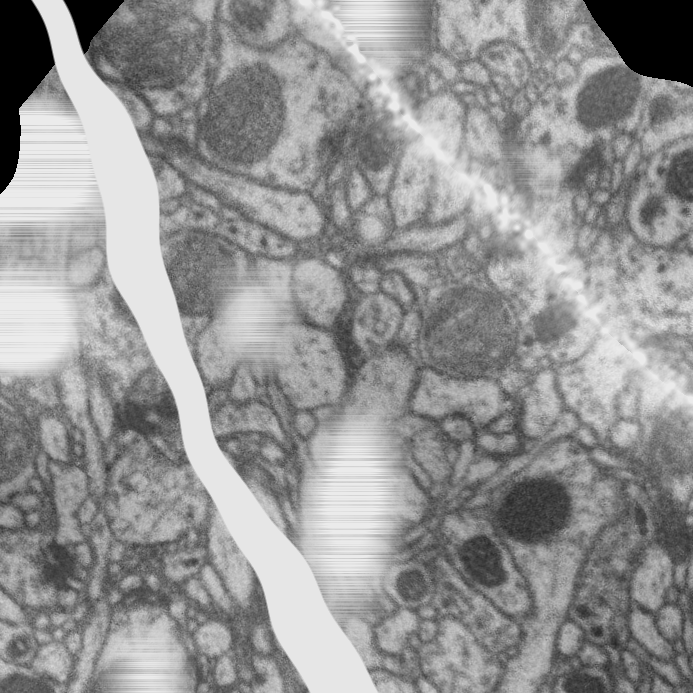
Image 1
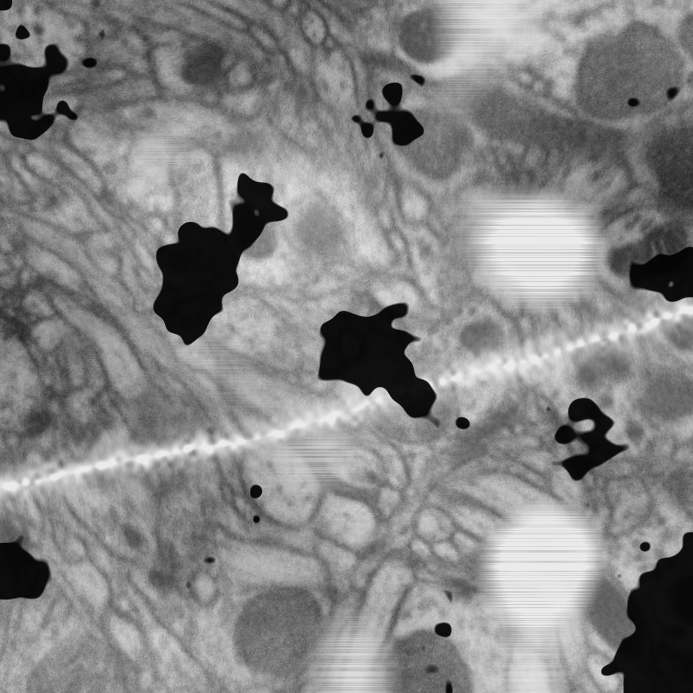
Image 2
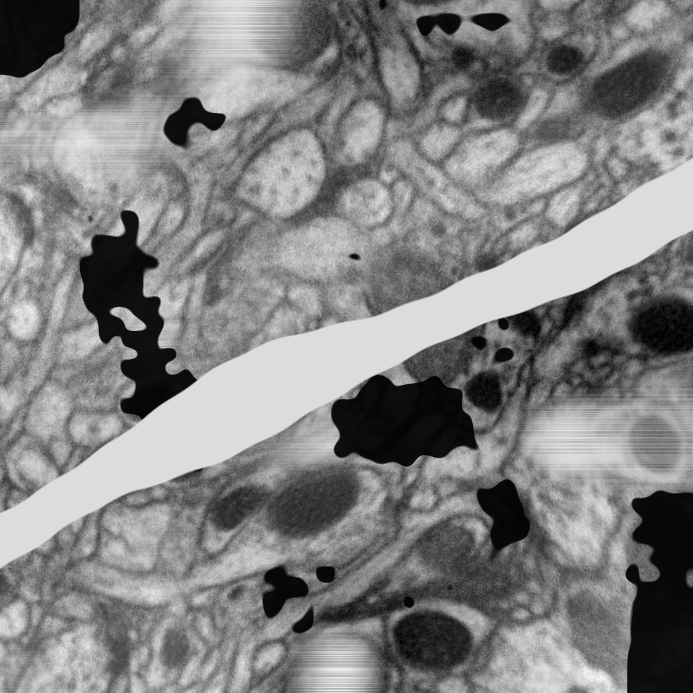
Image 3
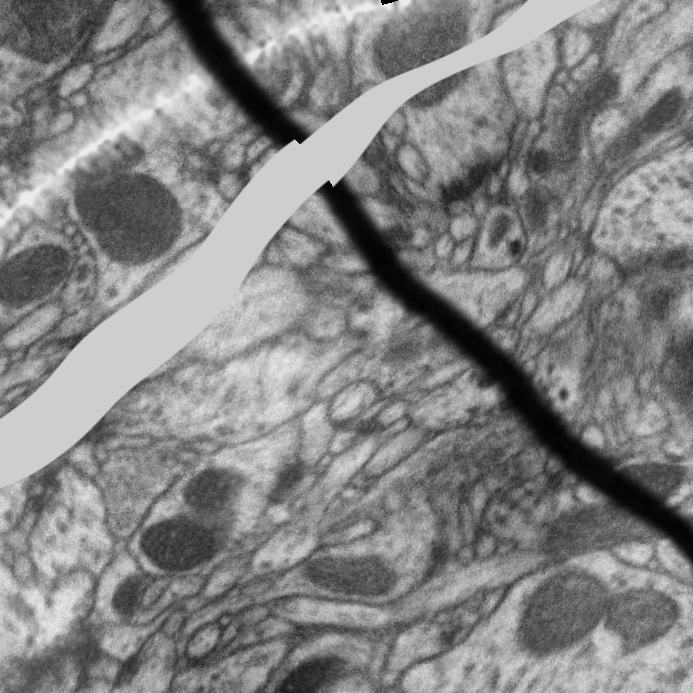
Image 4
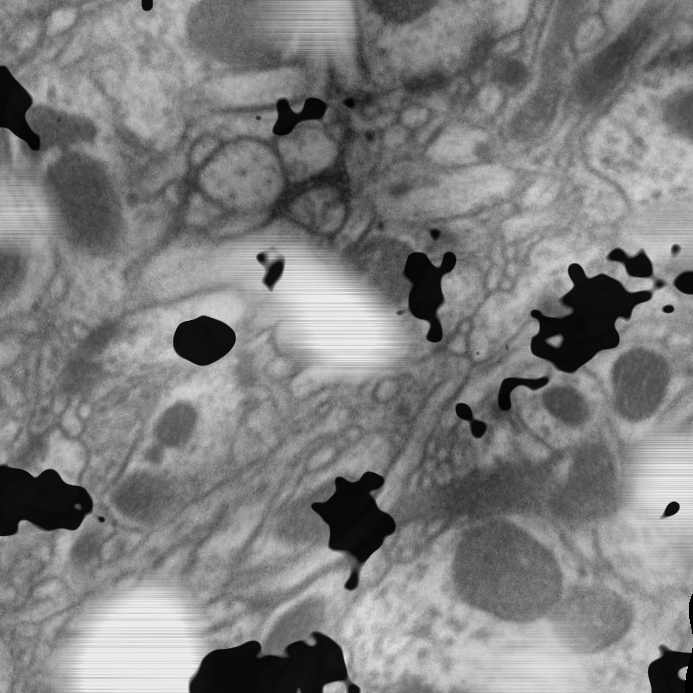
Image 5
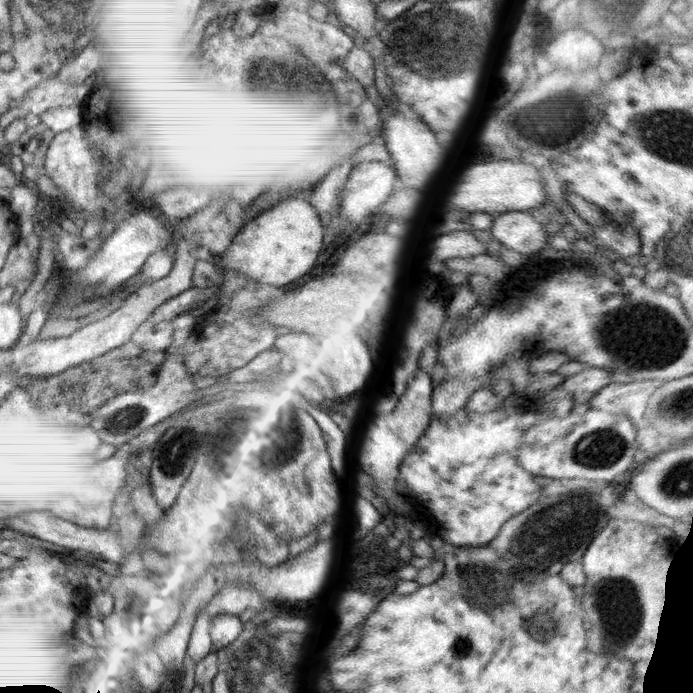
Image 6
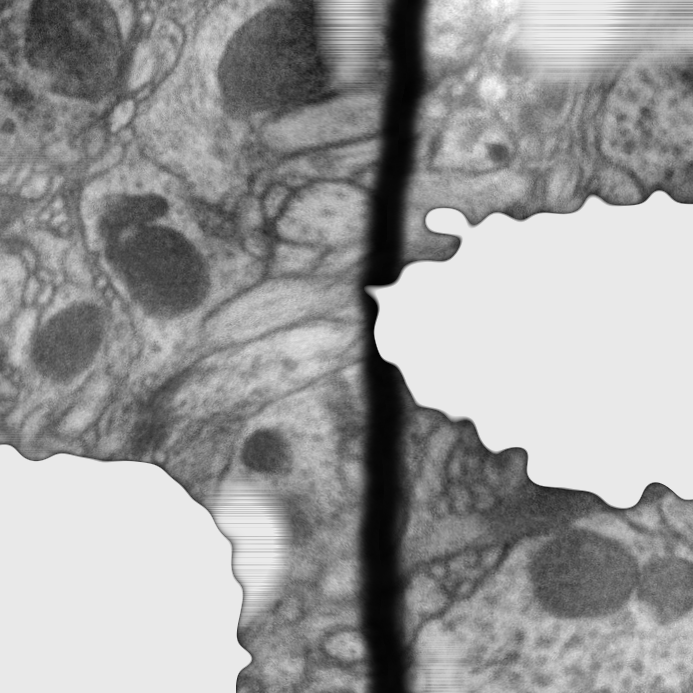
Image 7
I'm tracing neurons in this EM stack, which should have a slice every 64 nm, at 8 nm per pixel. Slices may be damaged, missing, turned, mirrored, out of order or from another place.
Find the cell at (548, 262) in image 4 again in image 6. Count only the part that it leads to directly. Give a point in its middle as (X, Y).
(519, 233)

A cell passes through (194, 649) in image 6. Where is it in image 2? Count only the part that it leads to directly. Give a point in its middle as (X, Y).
(300, 52)

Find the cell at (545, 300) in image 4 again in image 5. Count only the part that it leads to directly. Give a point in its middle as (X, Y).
(514, 229)

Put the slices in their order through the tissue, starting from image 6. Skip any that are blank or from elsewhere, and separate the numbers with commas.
6, 3, 1, 2, 5, 7, 4

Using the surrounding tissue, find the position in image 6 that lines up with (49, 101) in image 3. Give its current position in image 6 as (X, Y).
(45, 111)

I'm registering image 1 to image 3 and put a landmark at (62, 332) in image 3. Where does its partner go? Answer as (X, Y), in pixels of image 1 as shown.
(250, 610)

